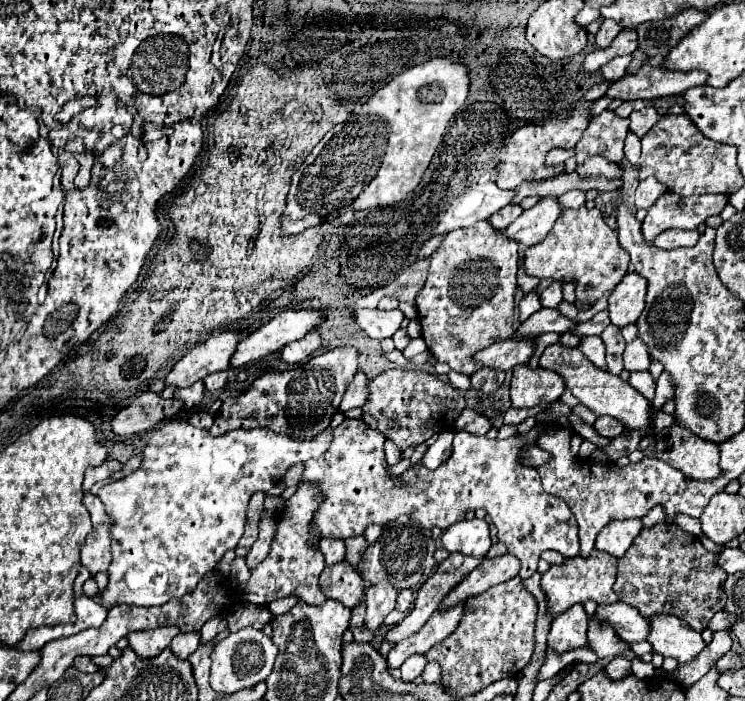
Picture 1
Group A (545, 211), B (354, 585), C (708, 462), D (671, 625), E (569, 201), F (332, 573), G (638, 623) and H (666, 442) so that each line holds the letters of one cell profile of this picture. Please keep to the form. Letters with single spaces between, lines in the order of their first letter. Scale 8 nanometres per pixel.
A
B F
C H
D
E
G

